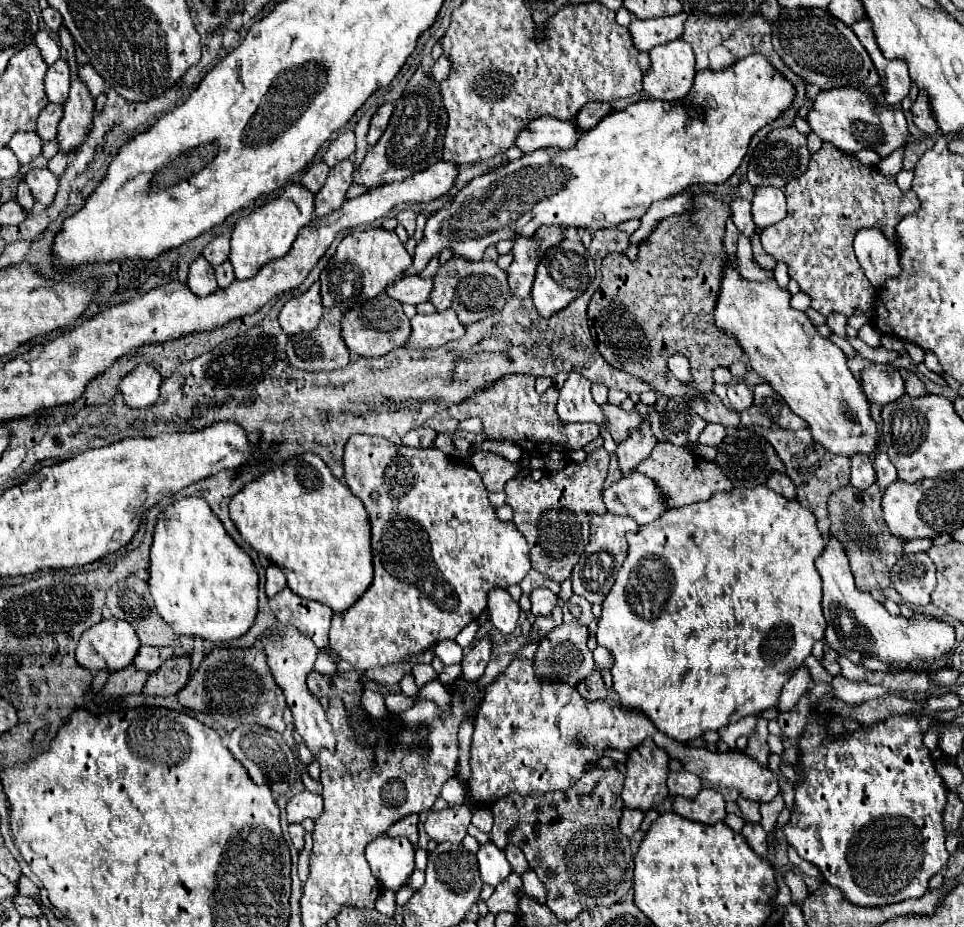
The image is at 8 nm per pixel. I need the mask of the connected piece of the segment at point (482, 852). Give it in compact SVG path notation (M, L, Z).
M493 843L481 845L481 849L477 851L477 859L479 859L479 871L481 871L483 883L499 885L511 875L511 865L505 853L499 851Z

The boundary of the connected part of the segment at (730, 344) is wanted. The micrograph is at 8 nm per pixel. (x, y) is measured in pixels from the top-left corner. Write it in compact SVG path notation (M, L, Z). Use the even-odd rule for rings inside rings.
M697 195L695 209L691 215L673 215L663 219L655 231L639 243L639 255L631 261L625 253L611 253L603 259L601 273L603 281L595 295L589 301L589 329L593 341L607 363L617 369L623 369L643 381L647 381L659 395L687 395L698 397L711 393L713 377L711 371L719 365L729 367L735 361L743 359L743 349L735 339L723 335L715 327L713 309L719 295L721 277L729 263L729 255L723 247L725 221L731 217L727 203L713 195ZM671 355L683 355L691 363L691 385L681 383L671 375L667 359Z

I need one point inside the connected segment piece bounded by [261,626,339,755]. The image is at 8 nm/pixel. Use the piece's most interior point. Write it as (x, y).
(290, 654)

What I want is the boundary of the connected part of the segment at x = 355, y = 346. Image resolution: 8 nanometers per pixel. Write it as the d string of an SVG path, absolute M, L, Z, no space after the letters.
M381 293L375 299L365 301L361 307L347 311L341 319L341 337L345 345L349 347L349 351L359 353L361 357L381 357L393 349L399 349L409 333L411 325L401 309L401 303L387 297L387 293Z

